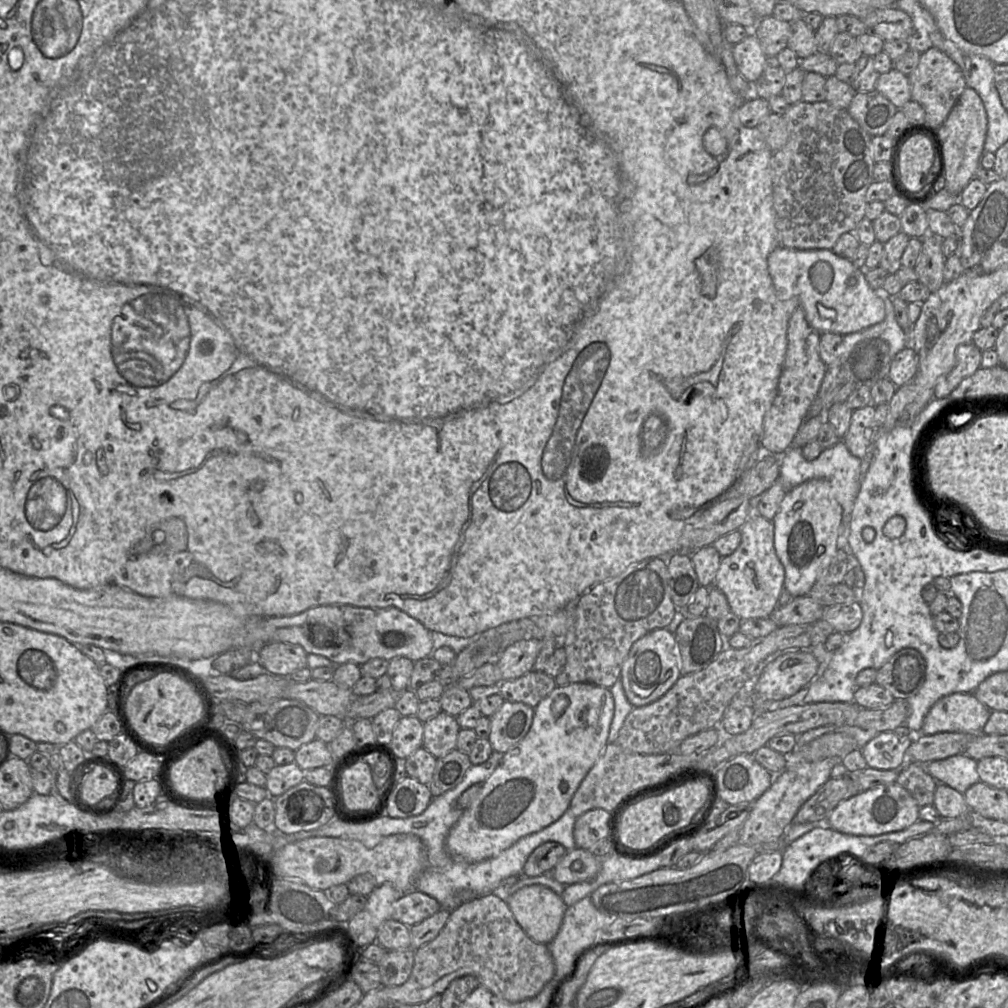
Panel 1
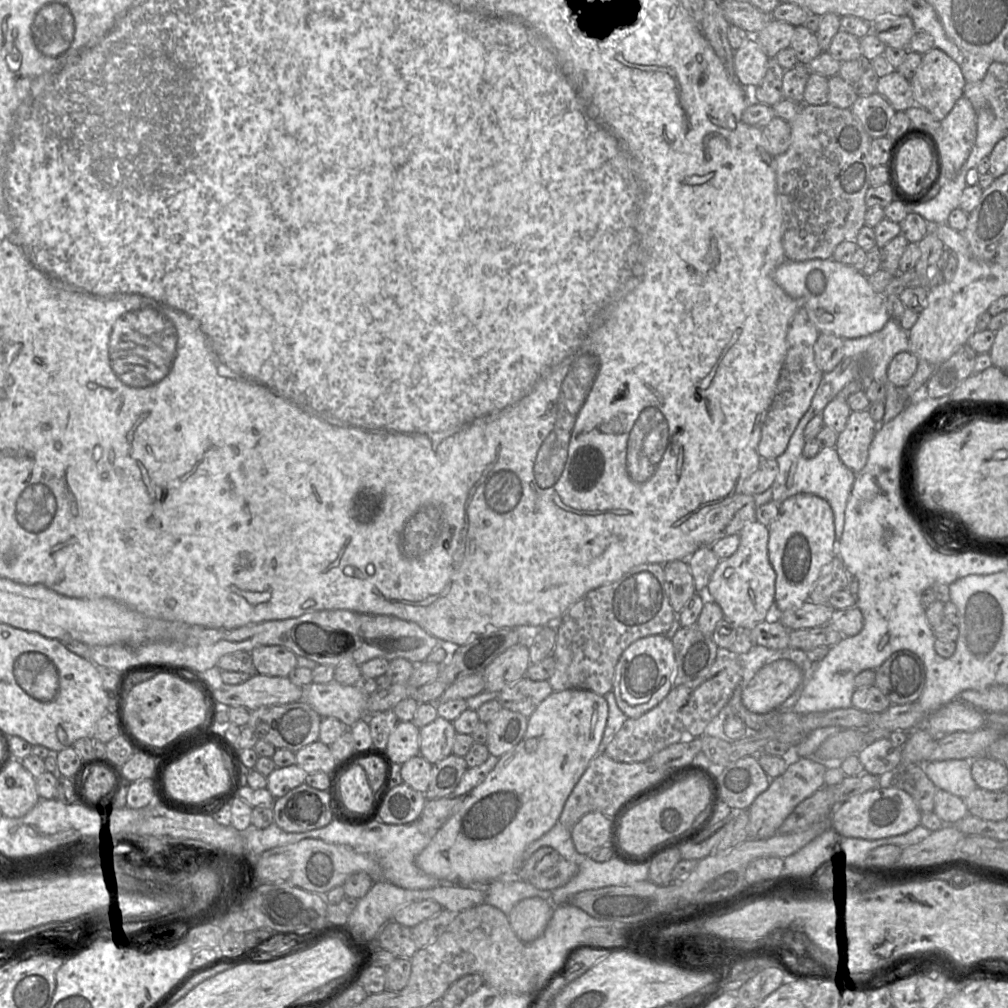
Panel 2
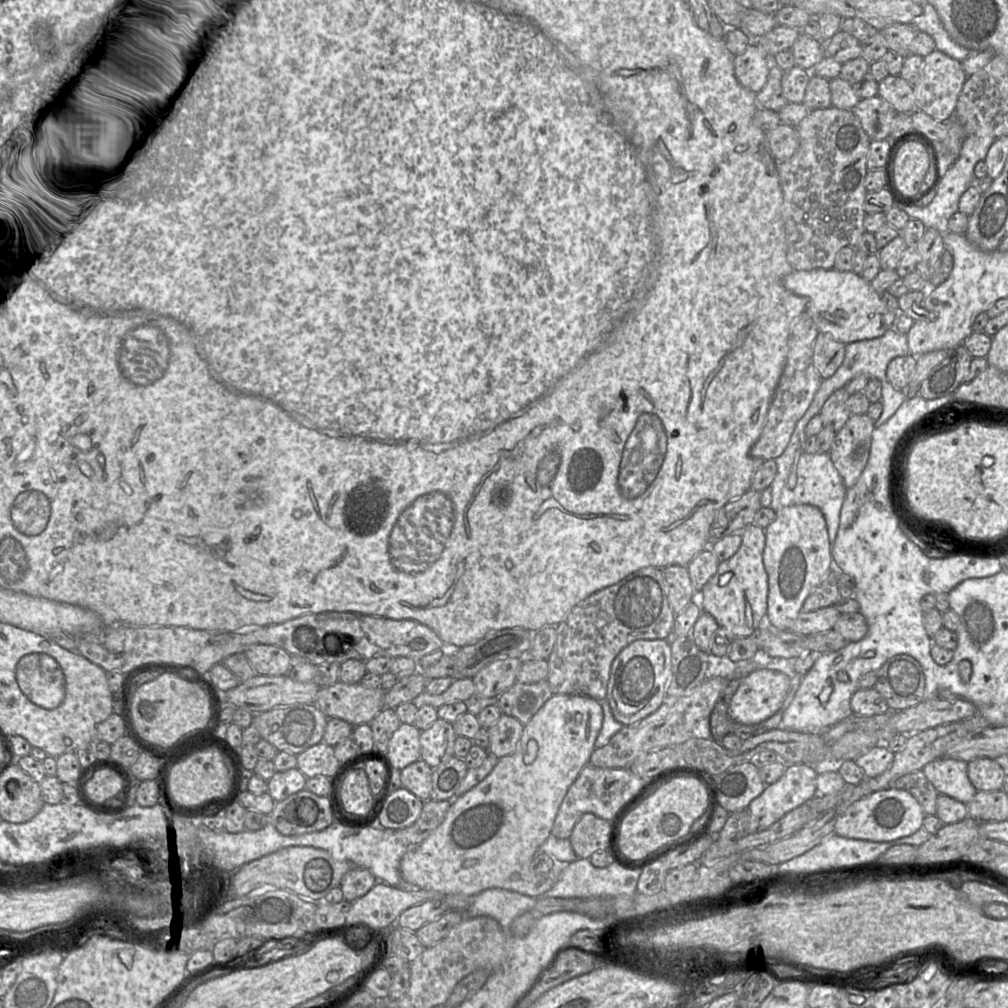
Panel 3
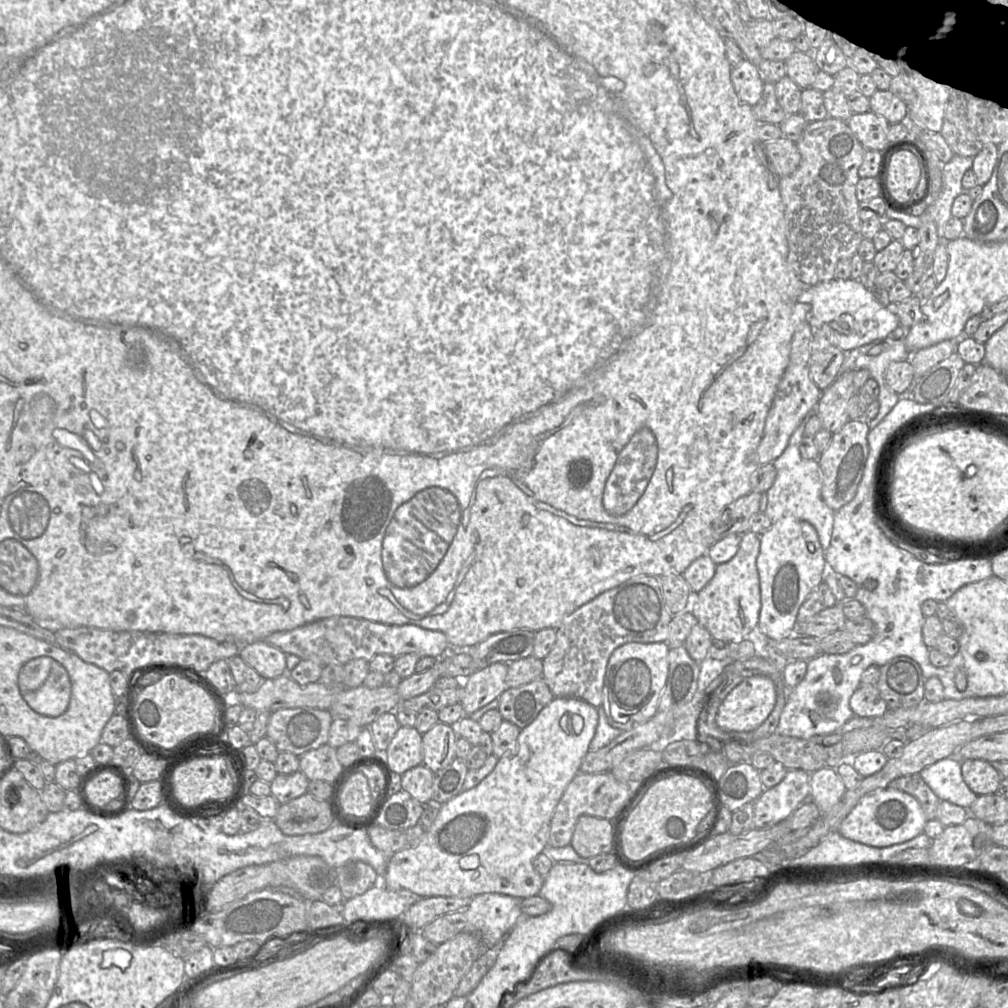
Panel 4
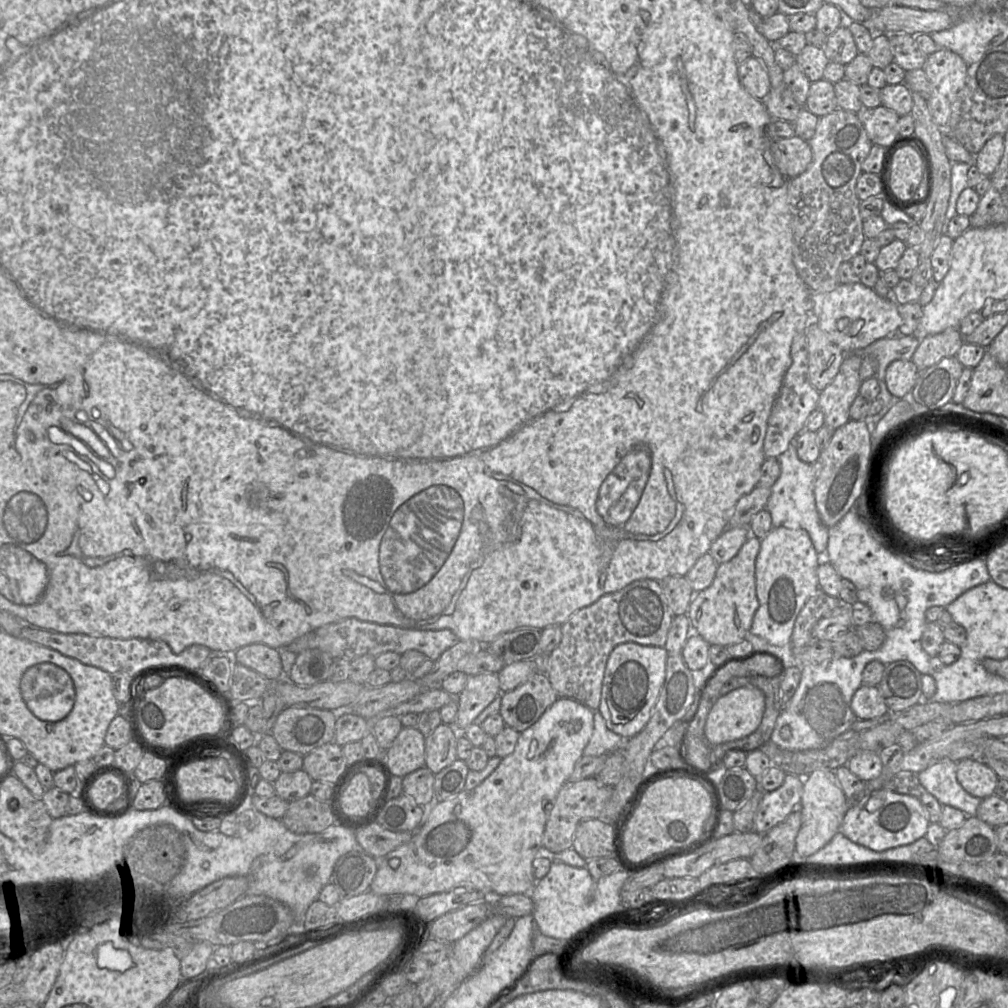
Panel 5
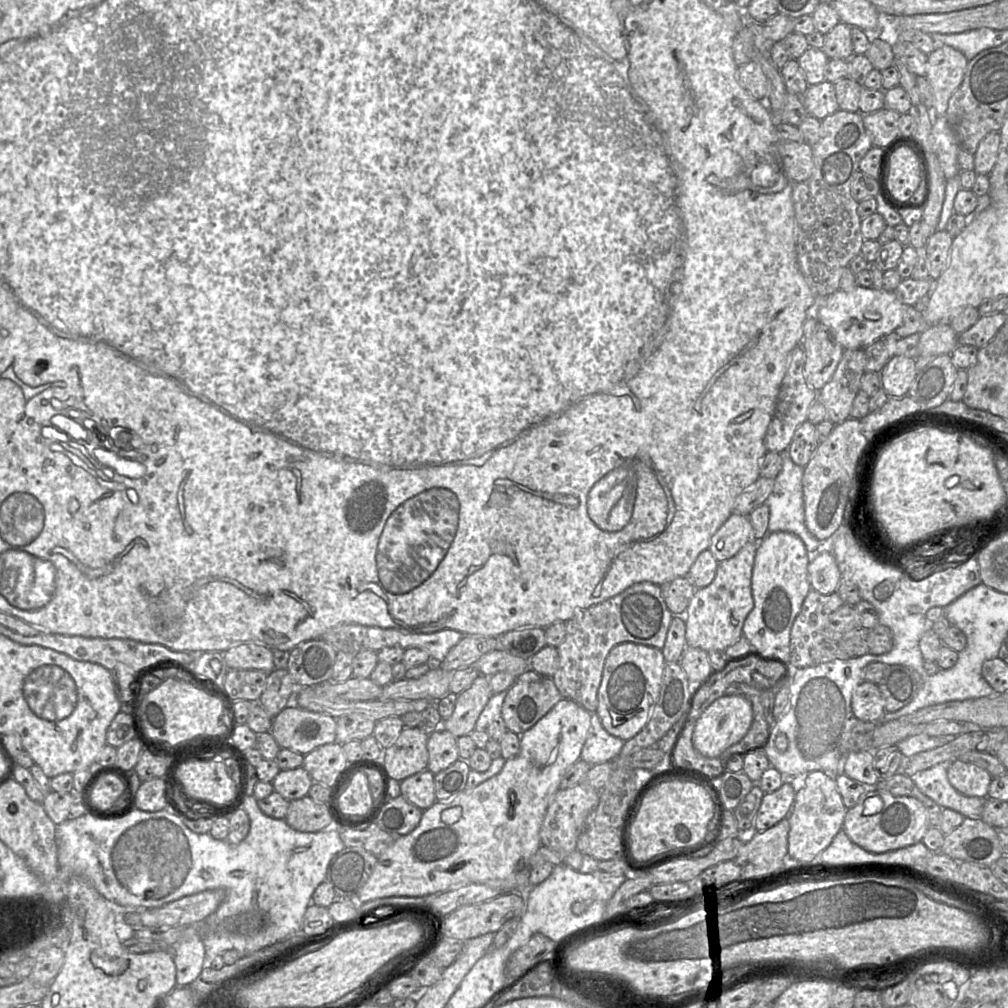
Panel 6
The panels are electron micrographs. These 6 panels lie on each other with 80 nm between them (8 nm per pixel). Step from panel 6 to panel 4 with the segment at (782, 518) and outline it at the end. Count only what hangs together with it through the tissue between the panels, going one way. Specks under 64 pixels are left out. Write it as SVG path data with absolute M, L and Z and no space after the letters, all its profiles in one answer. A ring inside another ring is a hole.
M810 412L796 428L791 435L789 443L783 453L773 461L773 464L777 470L777 476L773 485L766 492L767 501L765 504L765 512L771 519L772 523L781 520L784 517L794 517L798 520L806 521L810 523L816 530L821 547L826 551L831 542L832 531L834 526L834 514L835 511L830 509L823 501L821 496L822 489L822 470L819 466L818 460L803 459L800 454L800 443L804 436L805 426L812 414L816 412Z

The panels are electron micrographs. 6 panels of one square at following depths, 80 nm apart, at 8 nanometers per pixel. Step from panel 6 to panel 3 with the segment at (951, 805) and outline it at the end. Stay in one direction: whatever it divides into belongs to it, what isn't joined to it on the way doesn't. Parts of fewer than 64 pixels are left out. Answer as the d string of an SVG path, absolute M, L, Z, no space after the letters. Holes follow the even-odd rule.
M941 757L926 764L923 773L938 794L949 796L967 804L977 790L967 775L967 763L949 757Z

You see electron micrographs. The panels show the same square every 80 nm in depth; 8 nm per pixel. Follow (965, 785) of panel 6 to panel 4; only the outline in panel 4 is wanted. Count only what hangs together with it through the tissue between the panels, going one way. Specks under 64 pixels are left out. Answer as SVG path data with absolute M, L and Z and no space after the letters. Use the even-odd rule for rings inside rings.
M982 759L962 760L961 774L966 785L977 796L996 793L1002 779L997 764Z

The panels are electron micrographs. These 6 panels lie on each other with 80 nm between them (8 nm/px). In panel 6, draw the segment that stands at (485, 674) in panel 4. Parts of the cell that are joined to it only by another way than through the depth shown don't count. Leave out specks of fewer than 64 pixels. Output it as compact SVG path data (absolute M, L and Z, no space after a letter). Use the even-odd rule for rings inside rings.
M480 674L467 689L457 695L452 715L442 720L440 728L456 738L470 735L491 696L489 678Z

